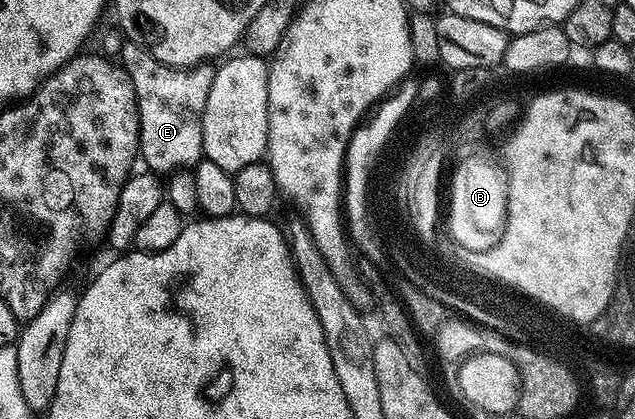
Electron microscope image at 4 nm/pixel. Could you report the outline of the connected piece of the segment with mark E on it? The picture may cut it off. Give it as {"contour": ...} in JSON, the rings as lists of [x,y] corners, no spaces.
{"contour":[[[124,43],[121,48],[121,66],[133,82],[133,90],[139,107],[139,156],[148,169],[156,174],[170,174],[178,170],[187,170],[204,159],[203,154],[203,115],[205,101],[209,99],[209,86],[213,86],[216,65],[204,62],[194,68],[171,68],[157,62],[138,44]]]}

